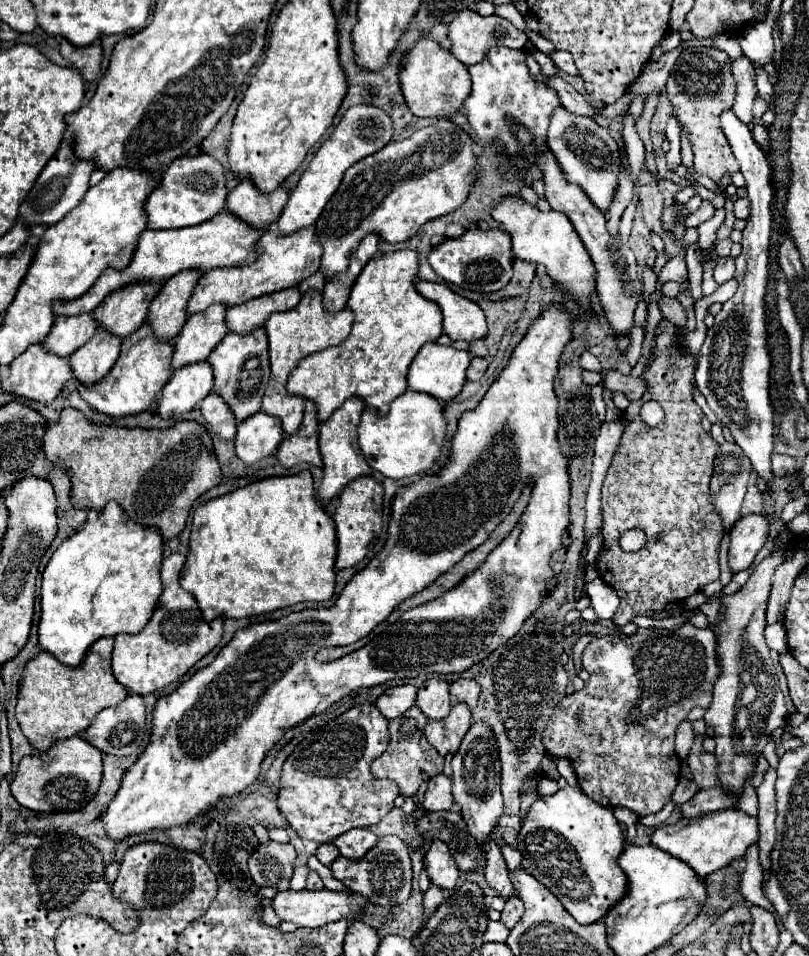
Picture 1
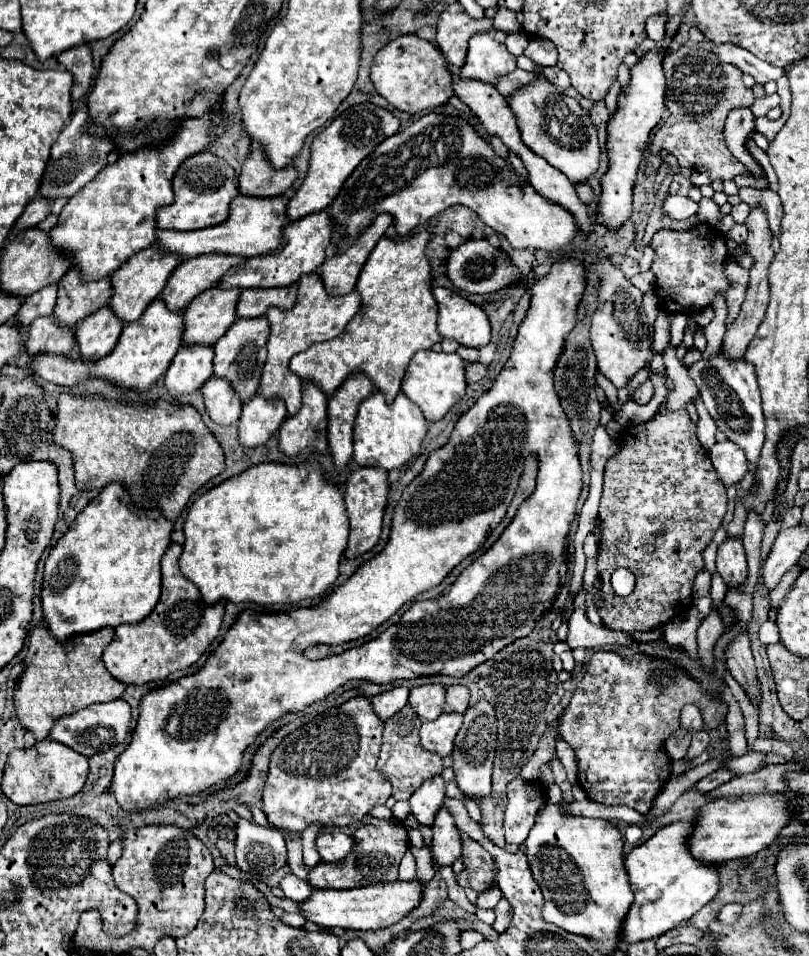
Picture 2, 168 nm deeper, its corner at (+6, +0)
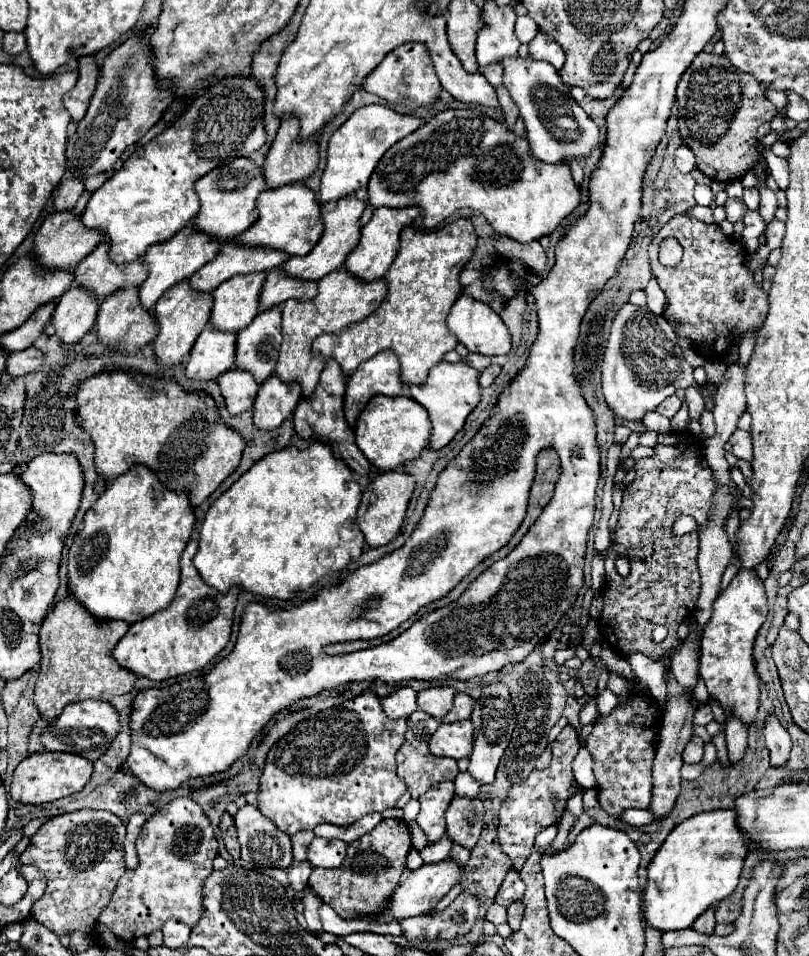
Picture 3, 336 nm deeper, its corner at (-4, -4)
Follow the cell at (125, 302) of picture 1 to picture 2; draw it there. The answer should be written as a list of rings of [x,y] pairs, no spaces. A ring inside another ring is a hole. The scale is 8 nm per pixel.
[[[156,246],[146,248],[144,252],[134,254],[128,262],[124,262],[112,276],[112,296],[108,302],[108,308],[126,324],[136,322],[142,312],[146,310],[146,306],[162,292],[162,288],[166,286],[168,276],[172,274],[172,270],[180,264],[180,258],[176,258],[174,254],[162,254],[162,250],[158,250]]]

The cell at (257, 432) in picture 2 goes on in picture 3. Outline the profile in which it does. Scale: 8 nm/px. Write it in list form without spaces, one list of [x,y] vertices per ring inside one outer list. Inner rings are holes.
[[[272,374],[266,382],[260,384],[254,402],[254,424],[260,430],[278,428],[284,418],[292,416],[296,404],[302,398],[298,382],[284,382]]]

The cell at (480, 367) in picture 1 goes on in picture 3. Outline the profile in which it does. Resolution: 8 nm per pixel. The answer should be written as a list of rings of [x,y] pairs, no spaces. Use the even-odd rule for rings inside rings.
[[[494,364],[488,366],[486,370],[480,372],[480,386],[482,386],[482,388],[488,388],[488,386],[496,380],[498,374],[500,374],[500,366],[494,366]]]

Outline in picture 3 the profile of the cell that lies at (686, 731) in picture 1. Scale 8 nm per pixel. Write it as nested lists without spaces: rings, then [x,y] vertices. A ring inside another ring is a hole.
[[[692,736],[690,742],[686,744],[684,752],[682,752],[682,760],[686,764],[696,764],[696,762],[702,760],[702,754],[704,754],[704,742],[702,742],[702,738]]]

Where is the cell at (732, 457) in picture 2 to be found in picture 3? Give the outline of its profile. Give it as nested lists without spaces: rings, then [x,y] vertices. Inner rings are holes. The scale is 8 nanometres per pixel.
[[[736,430],[730,438],[730,444],[732,444],[732,454],[736,458],[744,458],[744,460],[752,460],[752,438],[750,438],[750,432],[744,432],[744,430]]]

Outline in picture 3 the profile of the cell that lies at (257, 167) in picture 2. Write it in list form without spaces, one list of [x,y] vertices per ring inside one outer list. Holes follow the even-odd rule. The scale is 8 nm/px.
[[[282,118],[276,140],[264,162],[268,188],[304,182],[318,166],[318,136],[300,142],[298,118]]]

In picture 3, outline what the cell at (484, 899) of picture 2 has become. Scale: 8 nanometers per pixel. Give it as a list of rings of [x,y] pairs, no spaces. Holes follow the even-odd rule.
[[[494,904],[494,906],[490,906],[490,910],[488,910],[488,914],[486,914],[486,920],[488,922],[492,922],[492,924],[504,924],[506,922],[506,908],[504,906],[500,906],[500,904]]]

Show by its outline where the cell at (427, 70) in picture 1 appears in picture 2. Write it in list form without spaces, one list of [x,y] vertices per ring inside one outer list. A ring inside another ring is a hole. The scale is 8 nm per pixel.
[[[406,34],[406,36],[398,36],[396,40],[390,40],[374,56],[370,78],[378,94],[382,94],[394,108],[408,112],[408,114],[420,114],[422,110],[434,110],[446,104],[454,96],[452,72],[442,52],[432,42],[426,42],[416,34]]]

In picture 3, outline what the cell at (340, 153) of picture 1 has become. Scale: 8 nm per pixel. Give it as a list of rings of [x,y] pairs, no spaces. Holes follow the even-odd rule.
[[[370,104],[364,108],[358,108],[330,138],[328,144],[328,164],[322,174],[320,184],[320,202],[336,202],[344,196],[354,194],[358,188],[368,184],[370,174],[374,172],[378,160],[384,156],[384,152],[394,146],[404,136],[412,134],[416,128],[422,126],[422,118],[398,114],[386,106]]]

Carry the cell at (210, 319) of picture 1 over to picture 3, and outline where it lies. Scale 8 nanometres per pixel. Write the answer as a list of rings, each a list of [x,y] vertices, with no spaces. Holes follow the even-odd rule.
[[[254,272],[246,276],[232,276],[214,290],[214,306],[210,324],[216,330],[238,332],[246,328],[258,314],[260,288],[266,272]]]

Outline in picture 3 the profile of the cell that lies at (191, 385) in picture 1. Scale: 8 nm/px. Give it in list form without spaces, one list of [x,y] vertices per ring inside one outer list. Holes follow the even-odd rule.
[[[206,326],[190,350],[186,376],[194,380],[216,380],[234,366],[236,334],[220,334]]]

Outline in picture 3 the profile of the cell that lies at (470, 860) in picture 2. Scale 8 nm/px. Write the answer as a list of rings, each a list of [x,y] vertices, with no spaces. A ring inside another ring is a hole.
[[[510,870],[510,872],[506,874],[506,878],[504,878],[504,882],[502,882],[502,888],[500,888],[498,896],[496,896],[496,902],[502,904],[502,906],[510,906],[512,902],[522,900],[524,888],[526,888],[526,886],[524,886],[524,882],[520,880],[518,872],[516,872],[516,870]]]

